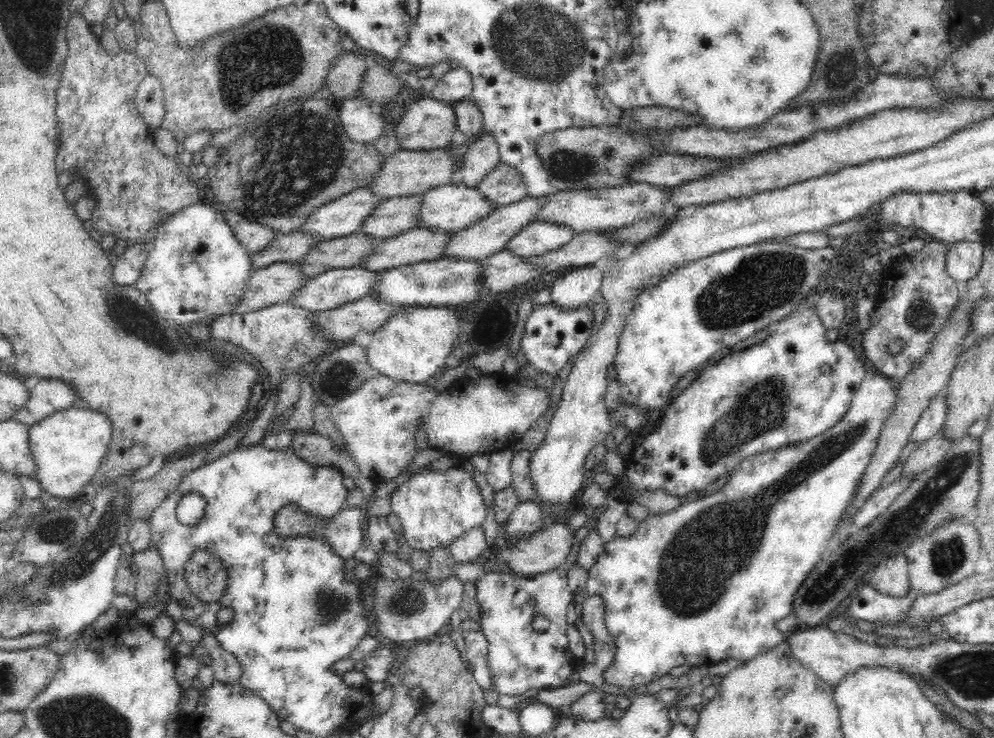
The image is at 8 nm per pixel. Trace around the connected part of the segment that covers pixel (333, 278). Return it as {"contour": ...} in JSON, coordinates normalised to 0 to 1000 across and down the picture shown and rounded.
{"contour":[[[363,359],[330,366],[330,369],[321,371],[318,377],[310,378],[305,390],[298,397],[294,412],[314,423],[340,420],[340,417],[346,416],[346,412],[366,404],[368,400],[374,400],[379,383],[377,379],[381,375],[382,370],[384,367],[368,366]]]}

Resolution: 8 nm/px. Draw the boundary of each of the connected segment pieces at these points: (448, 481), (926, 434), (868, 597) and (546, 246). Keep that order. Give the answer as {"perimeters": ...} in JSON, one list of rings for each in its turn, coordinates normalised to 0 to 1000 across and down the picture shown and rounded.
{"perimeters":[[[[452,631],[449,637],[430,636],[423,638],[404,654],[393,669],[393,694],[402,703],[405,726],[410,740],[418,745],[432,747],[452,741],[468,721],[485,714],[491,692],[497,692],[498,706],[507,710],[514,694],[523,683],[523,676],[513,656],[507,664],[495,668],[496,682],[491,686],[475,641],[464,631]]],[[[944,531],[941,538],[936,541],[934,550],[928,557],[924,572],[920,575],[920,580],[915,585],[914,599],[926,604],[946,584],[952,557],[950,539],[950,531]]],[[[874,790],[864,798],[863,806],[857,809],[854,832],[863,840],[873,843],[903,843],[909,837],[920,810],[924,806],[915,797],[912,806],[901,810],[885,804]]],[[[543,298],[530,308],[519,322],[515,322],[515,328],[511,328],[510,336],[527,351],[565,339],[579,320],[571,306]]]]}

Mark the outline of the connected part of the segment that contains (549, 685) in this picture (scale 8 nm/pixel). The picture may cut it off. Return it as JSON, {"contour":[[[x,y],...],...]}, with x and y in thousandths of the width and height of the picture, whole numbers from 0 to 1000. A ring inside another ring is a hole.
{"contour":[[[563,768],[557,772],[552,772],[548,776],[543,778],[519,778],[519,776],[500,776],[491,775],[487,778],[483,786],[478,789],[480,797],[480,814],[483,817],[485,835],[484,835],[484,855],[487,858],[488,864],[491,870],[491,893],[490,905],[495,921],[495,934],[497,934],[502,942],[507,940],[509,943],[521,943],[523,940],[529,940],[530,938],[537,935],[541,938],[542,935],[553,935],[568,931],[569,923],[576,913],[577,909],[577,892],[572,879],[572,867],[570,860],[571,847],[569,843],[569,827],[574,814],[577,814],[576,805],[574,804],[574,797],[572,795],[570,787],[570,775],[567,768]],[[541,833],[547,836],[550,843],[550,851],[546,855],[537,854],[535,848],[535,841],[537,836]]]}

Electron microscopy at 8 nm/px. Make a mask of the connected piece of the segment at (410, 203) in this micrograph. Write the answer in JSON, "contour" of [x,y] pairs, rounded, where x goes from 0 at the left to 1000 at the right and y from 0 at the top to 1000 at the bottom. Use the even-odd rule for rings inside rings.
{"contour":[[[425,264],[388,270],[388,274],[384,274],[378,282],[377,289],[370,294],[369,299],[366,299],[364,316],[383,327],[398,322],[398,320],[403,320],[406,314],[410,314],[410,312],[421,309],[424,304],[425,274],[427,274],[427,266]]]}

